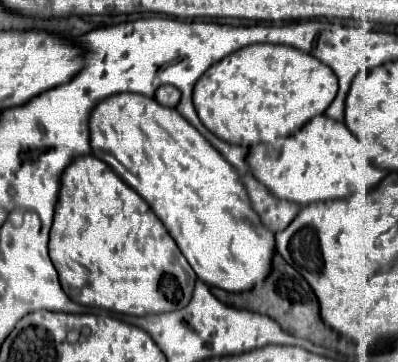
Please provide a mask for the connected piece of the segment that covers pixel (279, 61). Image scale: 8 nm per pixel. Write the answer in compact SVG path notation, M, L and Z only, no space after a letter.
M249 45L209 67L193 89L201 123L219 139L239 145L263 141L263 133L293 135L315 115L323 115L337 95L337 77L313 55L287 45Z

